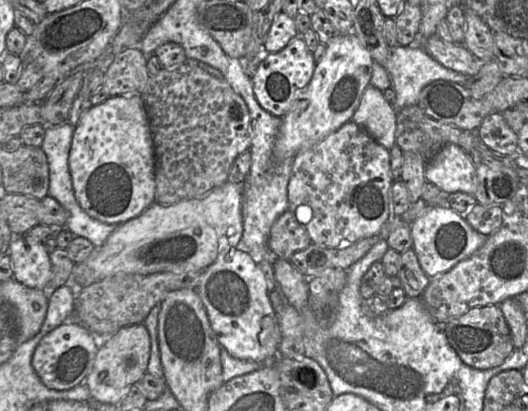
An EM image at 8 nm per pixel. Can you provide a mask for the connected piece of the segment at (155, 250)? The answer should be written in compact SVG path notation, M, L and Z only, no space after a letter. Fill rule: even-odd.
M226 181L219 188L201 197L171 205L153 203L139 216L117 226L101 247L95 247L94 252L85 261L75 265L69 284L84 288L117 273L147 275L157 272L204 271L215 262L219 253L227 253L230 246L236 247L242 239L242 197L243 183Z

